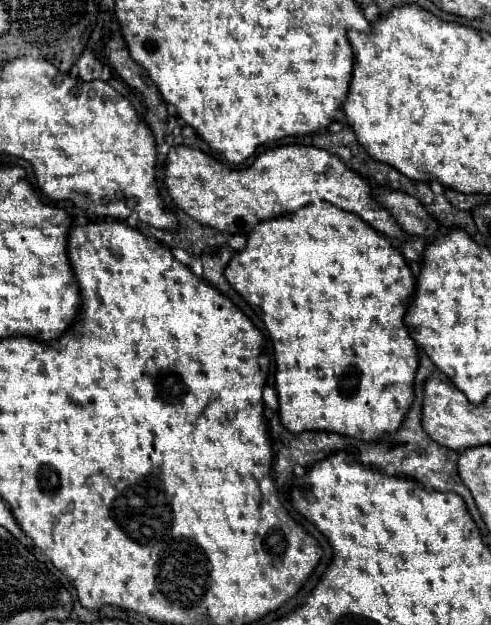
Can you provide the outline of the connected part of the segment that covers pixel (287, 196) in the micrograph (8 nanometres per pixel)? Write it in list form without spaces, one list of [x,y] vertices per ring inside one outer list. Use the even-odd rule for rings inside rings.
[[[179,145],[173,147],[167,155],[163,183],[181,211],[185,211],[201,225],[209,225],[231,235],[247,235],[259,221],[267,217],[293,213],[313,199],[321,199],[343,211],[359,215],[373,229],[389,237],[407,237],[391,219],[391,215],[379,203],[375,203],[367,179],[347,169],[339,157],[317,147],[281,145],[255,157],[251,167],[233,169],[199,149]]]

